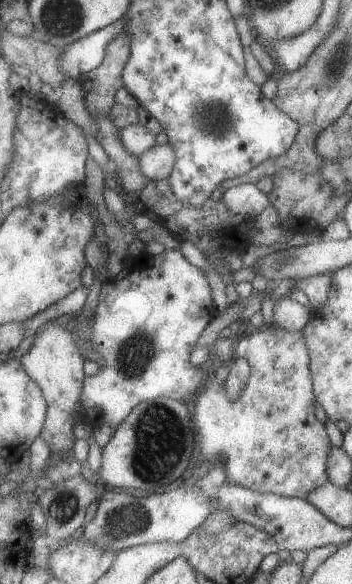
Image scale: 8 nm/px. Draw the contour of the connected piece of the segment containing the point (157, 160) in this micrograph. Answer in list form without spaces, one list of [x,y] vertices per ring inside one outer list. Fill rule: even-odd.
[[[171,143],[158,144],[141,156],[143,172],[151,180],[169,180],[177,166],[177,160],[179,155]]]

